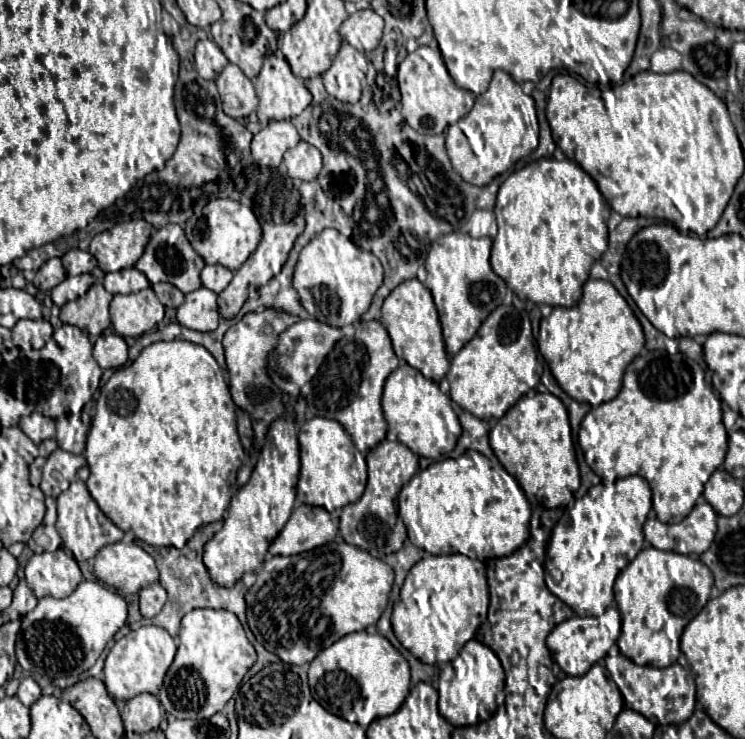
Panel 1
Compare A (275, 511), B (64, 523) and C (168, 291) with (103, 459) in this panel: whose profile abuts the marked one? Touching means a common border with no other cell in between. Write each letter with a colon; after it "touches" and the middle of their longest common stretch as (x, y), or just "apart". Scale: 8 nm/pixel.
A: touches (229, 503)
B: touches (98, 505)
C: apart

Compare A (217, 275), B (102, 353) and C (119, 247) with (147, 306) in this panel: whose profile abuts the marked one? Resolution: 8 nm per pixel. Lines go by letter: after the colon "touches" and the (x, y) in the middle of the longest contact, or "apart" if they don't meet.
A: apart
B: touches (119, 334)
C: apart

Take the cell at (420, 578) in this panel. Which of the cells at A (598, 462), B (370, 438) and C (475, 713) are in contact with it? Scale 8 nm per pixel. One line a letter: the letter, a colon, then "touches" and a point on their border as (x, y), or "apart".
A: apart
B: apart
C: touches (458, 653)

